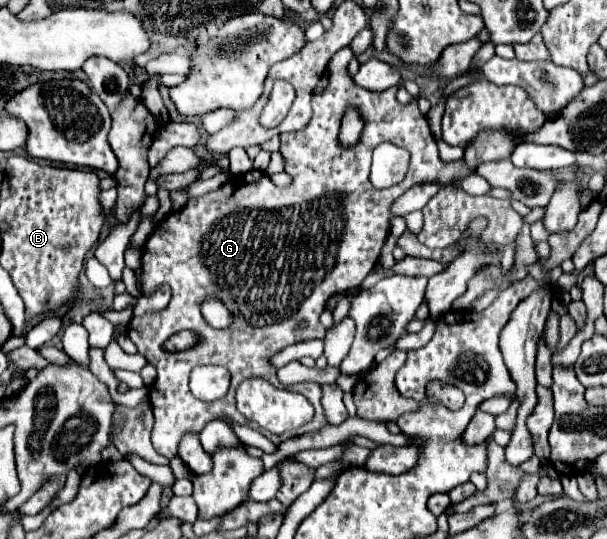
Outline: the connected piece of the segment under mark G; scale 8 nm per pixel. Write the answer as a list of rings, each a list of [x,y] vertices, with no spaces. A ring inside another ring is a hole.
[[[350,46],[340,49],[331,58],[326,90],[322,94],[312,94],[314,116],[308,130],[280,135],[280,154],[290,170],[296,168],[296,172],[290,172],[290,186],[278,188],[267,173],[250,170],[215,192],[190,198],[184,208],[170,212],[168,218],[154,228],[142,248],[138,282],[144,290],[148,290],[142,291],[143,295],[152,294],[154,288],[162,284],[172,288],[172,300],[162,312],[132,318],[128,324],[130,340],[158,370],[150,392],[156,418],[152,444],[166,458],[176,456],[182,434],[198,434],[210,420],[216,420],[222,414],[228,414],[238,424],[246,424],[262,432],[276,446],[292,436],[326,426],[320,406],[322,392],[314,382],[310,382],[310,386],[294,386],[294,392],[312,402],[314,418],[310,424],[298,428],[298,432],[280,436],[260,430],[256,422],[250,422],[236,410],[236,388],[246,378],[266,378],[272,386],[283,387],[277,378],[276,368],[272,368],[268,360],[278,350],[294,342],[326,336],[326,328],[320,324],[326,300],[334,294],[358,288],[370,274],[380,258],[380,250],[390,230],[390,204],[414,184],[442,184],[442,190],[422,208],[424,226],[417,238],[428,248],[446,248],[458,242],[468,224],[478,216],[488,218],[488,228],[476,240],[470,240],[468,248],[490,240],[506,246],[514,242],[522,228],[522,218],[514,212],[508,198],[470,196],[462,188],[454,186],[454,180],[470,176],[472,170],[462,160],[446,164],[438,158],[434,136],[416,102],[400,104],[394,96],[396,88],[370,92],[356,86],[348,76],[348,62],[352,58],[354,54]],[[350,106],[362,114],[364,130],[354,146],[344,148],[338,142],[338,132],[344,112]],[[380,142],[398,144],[400,148],[406,148],[412,158],[406,178],[386,190],[376,190],[368,180],[372,150]],[[198,236],[204,236],[204,244],[200,246]],[[208,296],[220,298],[234,314],[234,324],[230,328],[214,330],[206,324],[200,304]],[[298,320],[308,320],[308,328],[302,332],[296,330]],[[182,330],[196,332],[200,340],[190,350],[172,354],[162,352],[166,338]],[[202,364],[226,366],[232,372],[232,384],[226,396],[214,402],[194,398],[188,388],[188,380],[192,368]]]

